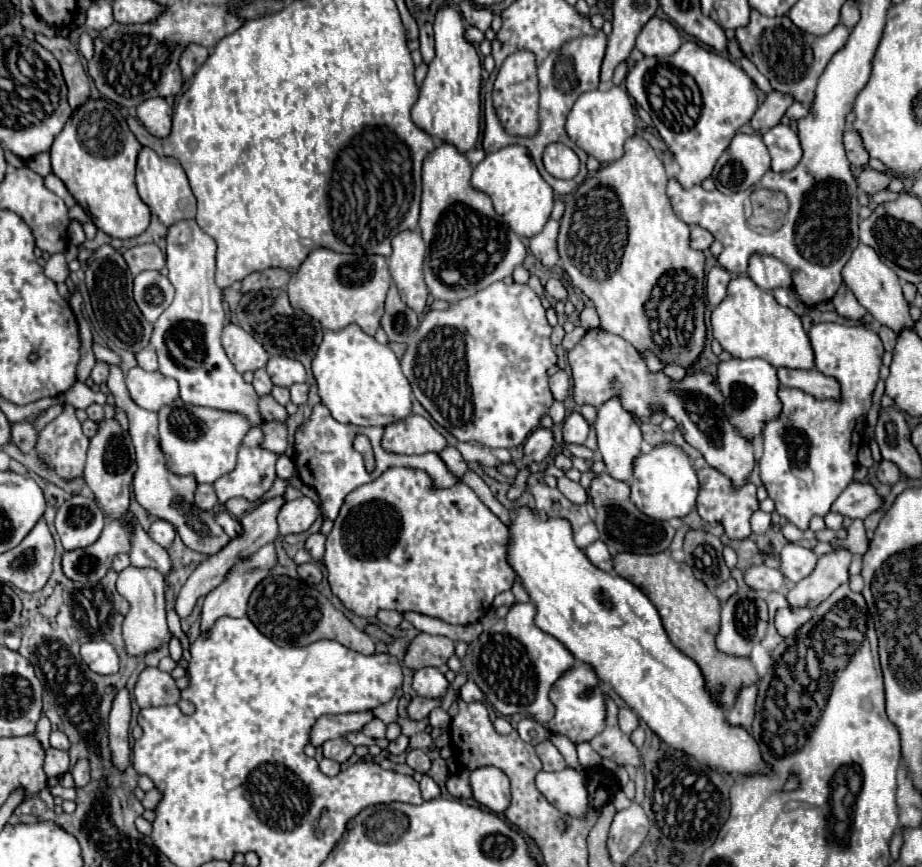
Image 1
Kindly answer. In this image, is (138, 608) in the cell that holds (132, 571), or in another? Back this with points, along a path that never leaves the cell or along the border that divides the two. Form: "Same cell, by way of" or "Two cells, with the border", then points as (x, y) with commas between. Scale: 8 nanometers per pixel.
Same cell, by way of (135, 590)

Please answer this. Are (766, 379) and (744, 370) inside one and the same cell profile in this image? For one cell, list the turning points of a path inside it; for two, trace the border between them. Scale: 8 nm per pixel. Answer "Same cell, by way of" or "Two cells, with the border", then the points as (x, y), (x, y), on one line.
Same cell, by way of (747, 366)

